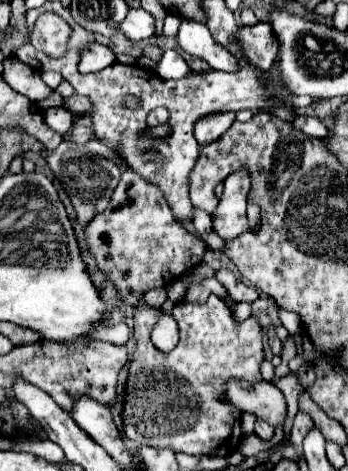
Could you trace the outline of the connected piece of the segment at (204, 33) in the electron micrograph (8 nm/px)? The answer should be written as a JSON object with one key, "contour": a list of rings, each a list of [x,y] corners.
{"contour":[[[182,20],[178,30],[178,44],[184,52],[206,60],[214,70],[238,72],[238,60],[212,40],[208,28],[194,20]]]}

